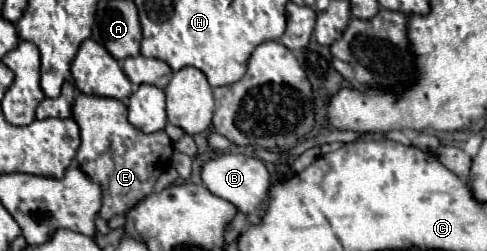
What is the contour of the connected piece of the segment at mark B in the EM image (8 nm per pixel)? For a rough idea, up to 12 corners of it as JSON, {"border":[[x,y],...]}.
{"border":[[221,154],[201,180],[211,194],[251,214],[271,176],[259,158]]}

